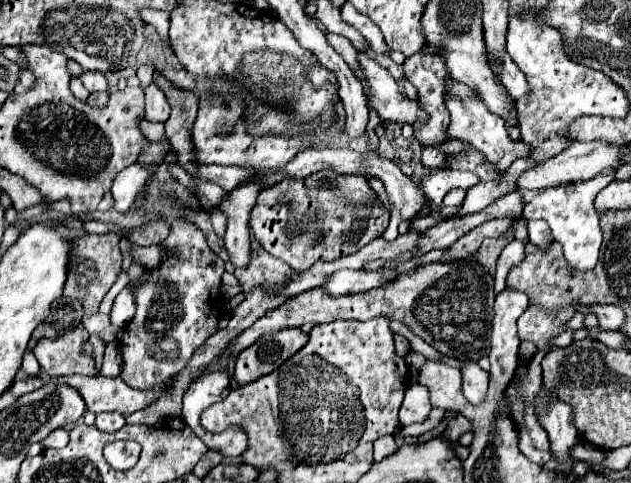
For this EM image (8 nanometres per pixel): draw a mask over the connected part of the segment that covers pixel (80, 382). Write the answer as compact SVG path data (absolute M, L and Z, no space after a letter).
M62 376L48 380L54 384L66 384L72 386L86 402L88 410L100 414L100 412L120 412L124 416L130 416L136 410L146 408L152 404L170 384L170 380L162 388L154 388L154 392L138 392L136 388L130 388L124 384L122 378L104 378L104 376Z

